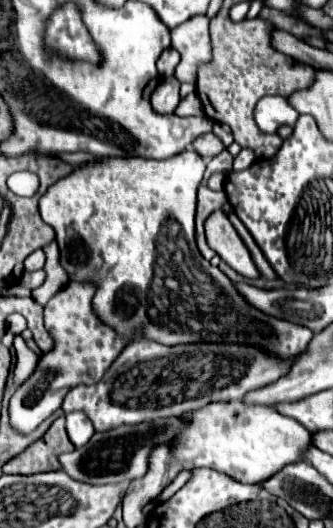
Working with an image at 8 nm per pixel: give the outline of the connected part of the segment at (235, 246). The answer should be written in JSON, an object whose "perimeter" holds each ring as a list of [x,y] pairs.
{"perimeter":[[[216,210],[206,220],[206,240],[208,246],[238,274],[242,274],[244,278],[260,278],[242,238],[234,230],[228,216],[220,210]]]}

